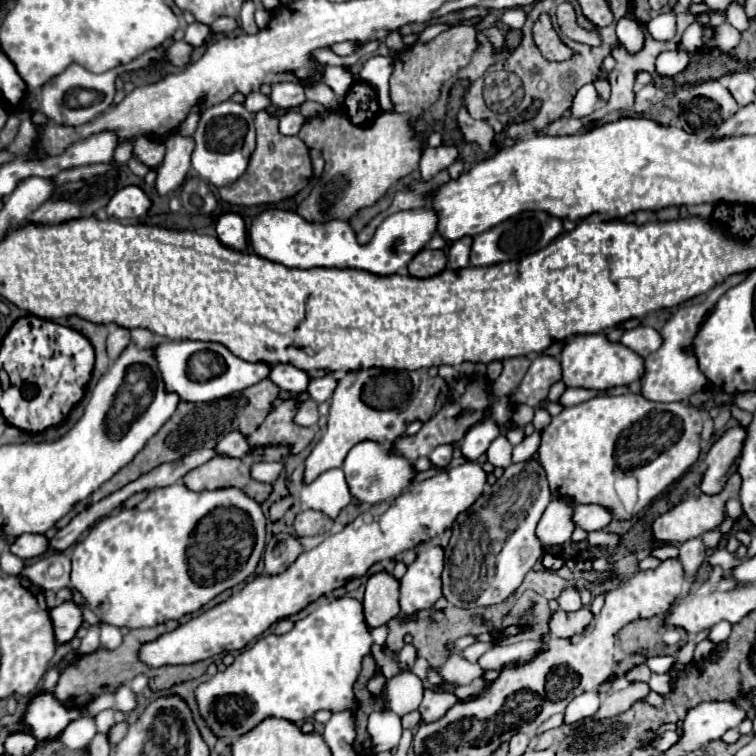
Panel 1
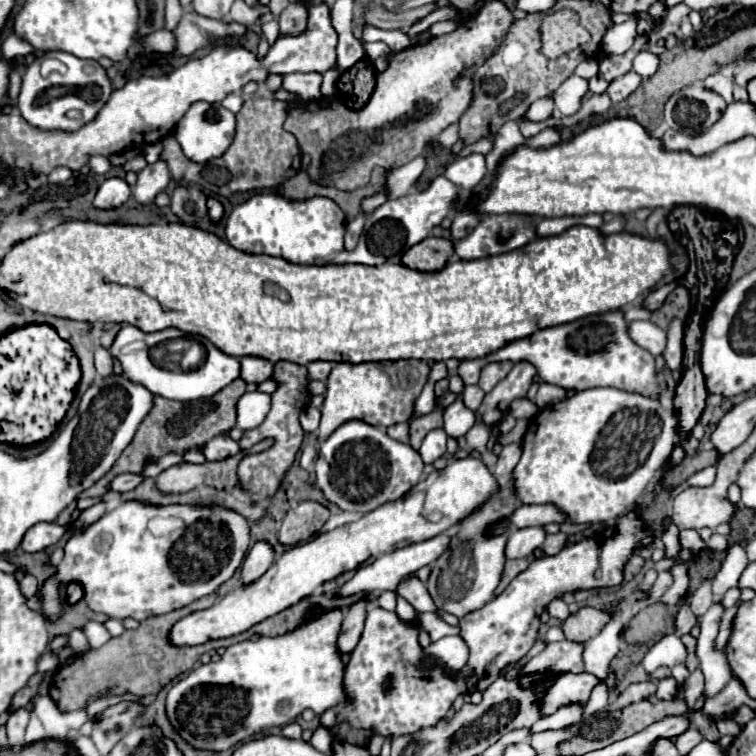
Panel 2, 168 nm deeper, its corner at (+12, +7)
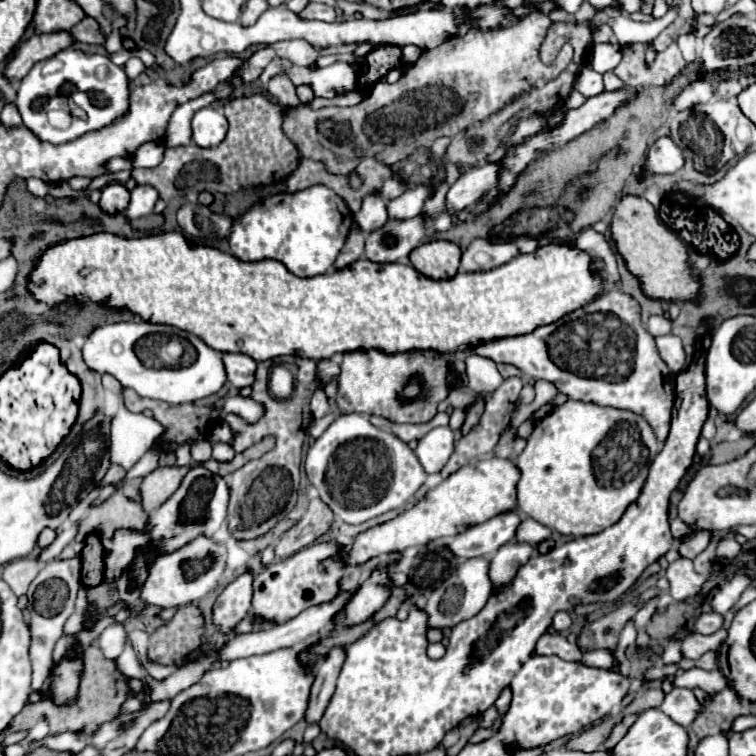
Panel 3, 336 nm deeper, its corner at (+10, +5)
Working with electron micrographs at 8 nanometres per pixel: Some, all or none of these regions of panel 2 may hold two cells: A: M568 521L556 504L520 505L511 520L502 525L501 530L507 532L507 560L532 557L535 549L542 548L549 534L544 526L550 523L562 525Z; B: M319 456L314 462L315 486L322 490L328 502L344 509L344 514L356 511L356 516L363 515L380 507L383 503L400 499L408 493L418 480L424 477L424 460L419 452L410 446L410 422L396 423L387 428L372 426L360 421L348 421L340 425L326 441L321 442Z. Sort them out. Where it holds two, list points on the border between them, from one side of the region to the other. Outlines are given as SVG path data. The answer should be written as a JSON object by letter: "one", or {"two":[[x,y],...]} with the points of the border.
{"A":{"two":[[543,526],[513,526],[508,532]]},"B":{"two":[[385,428],[384,431],[392,438],[409,444]]}}

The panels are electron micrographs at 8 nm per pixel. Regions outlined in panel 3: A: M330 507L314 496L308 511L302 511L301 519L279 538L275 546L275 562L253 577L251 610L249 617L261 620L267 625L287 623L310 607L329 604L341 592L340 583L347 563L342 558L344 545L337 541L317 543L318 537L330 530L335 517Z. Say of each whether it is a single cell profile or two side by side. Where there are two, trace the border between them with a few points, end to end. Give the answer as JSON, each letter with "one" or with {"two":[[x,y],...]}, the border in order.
{"A":{"two":[[315,542],[304,546],[289,556],[276,559]]}}

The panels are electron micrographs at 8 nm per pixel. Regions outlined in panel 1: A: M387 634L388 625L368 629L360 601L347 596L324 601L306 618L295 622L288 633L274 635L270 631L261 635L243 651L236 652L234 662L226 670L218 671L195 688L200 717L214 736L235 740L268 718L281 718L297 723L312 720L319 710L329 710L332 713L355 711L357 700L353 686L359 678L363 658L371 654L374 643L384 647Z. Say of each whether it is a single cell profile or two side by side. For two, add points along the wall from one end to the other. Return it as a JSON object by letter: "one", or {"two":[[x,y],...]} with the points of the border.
{"A":"one"}

